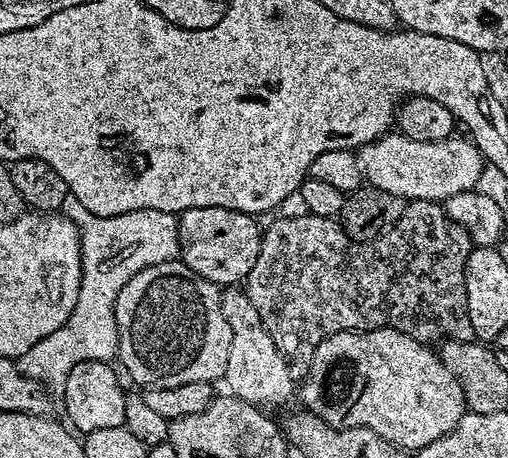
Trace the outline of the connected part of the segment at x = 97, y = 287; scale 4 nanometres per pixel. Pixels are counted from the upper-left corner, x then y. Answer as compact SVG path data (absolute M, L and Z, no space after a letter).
M75 203L68 204L65 213L79 228L83 252L83 274L77 303L60 329L41 339L41 343L21 358L23 372L48 390L62 387L69 371L73 371L77 363L110 362L118 354L119 328L115 304L121 289L129 283L129 279L133 279L133 275L145 271L145 267L179 257L179 219L176 214L142 209L112 217L98 217Z

